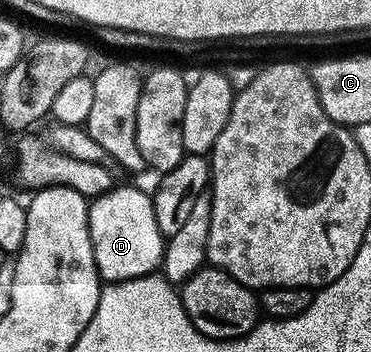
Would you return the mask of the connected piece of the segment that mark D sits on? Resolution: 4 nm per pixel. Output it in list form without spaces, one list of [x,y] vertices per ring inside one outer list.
[[[112,186],[110,191],[90,200],[87,209],[87,224],[91,227],[91,241],[95,244],[95,264],[100,280],[104,284],[120,283],[126,279],[136,279],[150,275],[163,262],[165,237],[157,225],[155,204],[152,196],[139,187]]]

